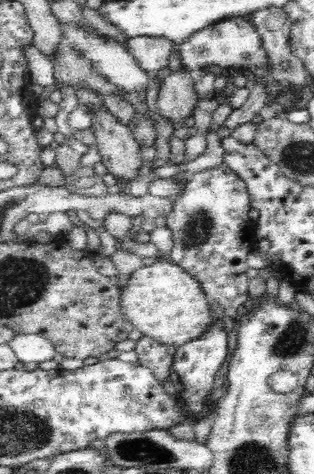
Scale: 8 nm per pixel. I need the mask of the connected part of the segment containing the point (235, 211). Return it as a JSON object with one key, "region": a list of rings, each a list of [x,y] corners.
{"region":[[[223,160],[222,164],[214,168],[206,168],[189,177],[178,194],[176,210],[165,217],[166,227],[170,229],[173,239],[169,262],[183,268],[184,272],[193,276],[208,303],[217,303],[224,314],[233,319],[238,318],[238,308],[250,298],[249,278],[246,275],[249,267],[246,260],[257,244],[254,222],[248,216],[250,210],[253,209],[252,200],[246,182]]]}

